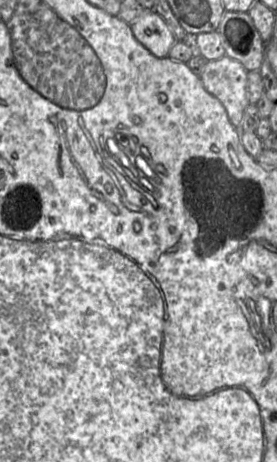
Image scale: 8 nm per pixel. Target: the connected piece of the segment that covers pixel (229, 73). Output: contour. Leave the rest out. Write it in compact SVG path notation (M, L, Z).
M223 56L208 61L199 75L204 88L221 102L230 122L238 129L249 104L247 74L241 62Z

